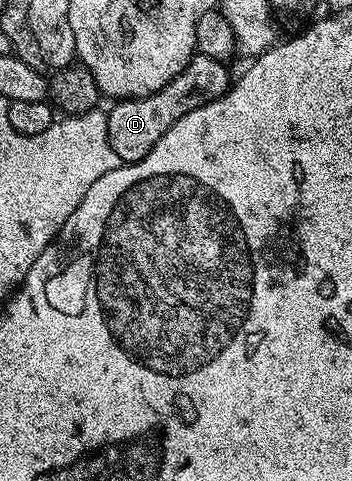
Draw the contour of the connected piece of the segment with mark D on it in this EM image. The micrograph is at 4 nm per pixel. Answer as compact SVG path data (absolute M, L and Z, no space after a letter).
M196 53L172 81L162 85L162 89L158 89L158 93L150 93L146 97L137 99L115 100L111 104L112 108L107 108L106 114L108 116L108 144L116 154L117 160L121 164L142 161L142 157L146 157L146 153L150 153L150 149L154 149L154 145L158 145L158 141L164 136L166 129L170 129L170 125L174 125L174 121L186 117L186 113L190 113L210 101L223 99L224 94L234 82L234 75L228 72L228 66L229 64L223 59L211 59Z

